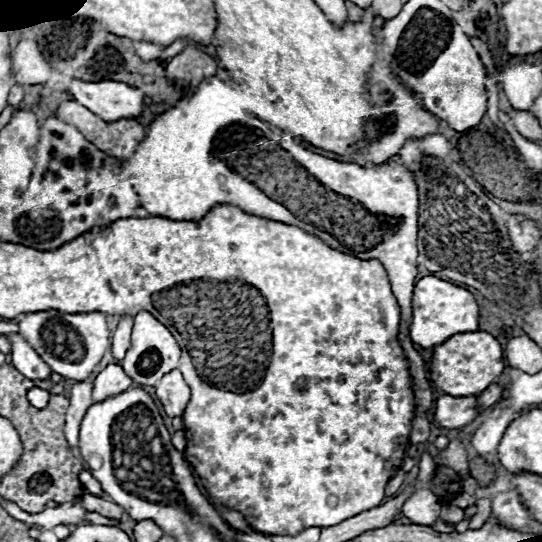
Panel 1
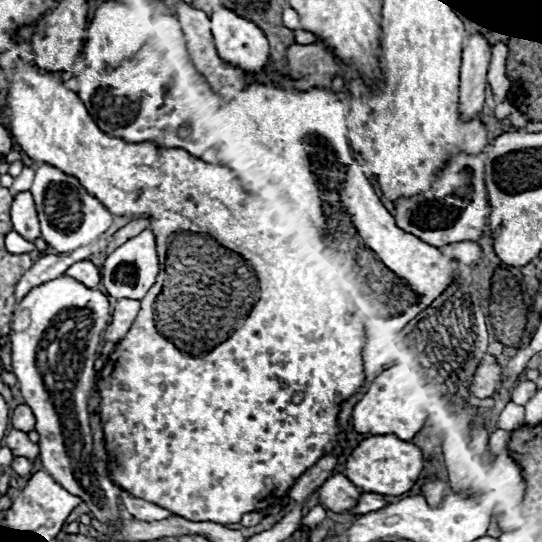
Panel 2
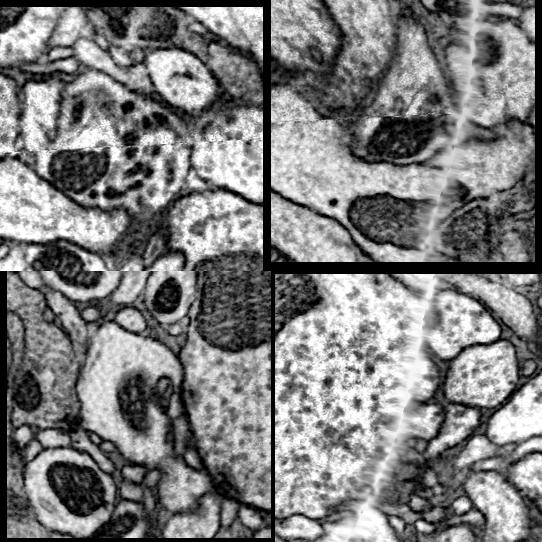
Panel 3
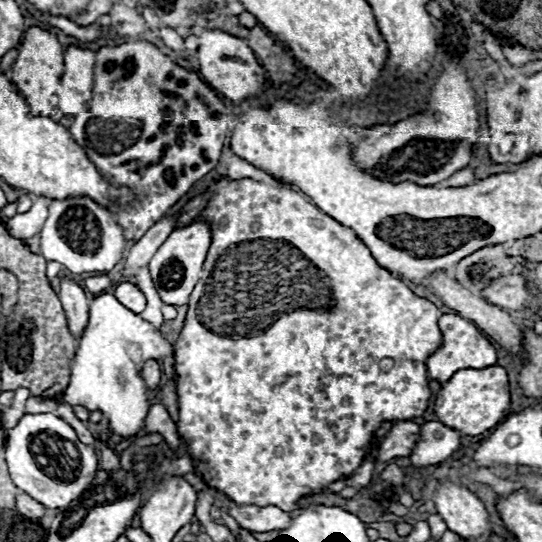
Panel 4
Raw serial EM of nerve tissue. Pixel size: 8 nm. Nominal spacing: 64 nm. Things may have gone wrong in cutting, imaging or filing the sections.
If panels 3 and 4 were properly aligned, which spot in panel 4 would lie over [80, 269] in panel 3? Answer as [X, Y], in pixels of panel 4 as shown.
[100, 234]

